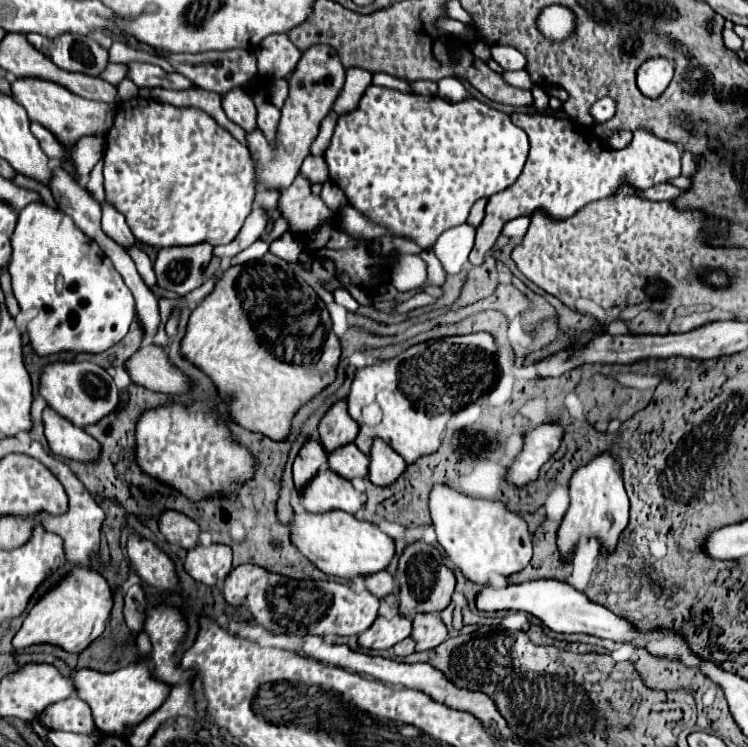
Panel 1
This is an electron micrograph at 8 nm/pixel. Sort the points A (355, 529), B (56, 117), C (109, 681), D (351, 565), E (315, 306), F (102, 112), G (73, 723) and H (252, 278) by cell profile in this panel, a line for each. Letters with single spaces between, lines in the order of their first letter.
A D
B F
C
E H
G

